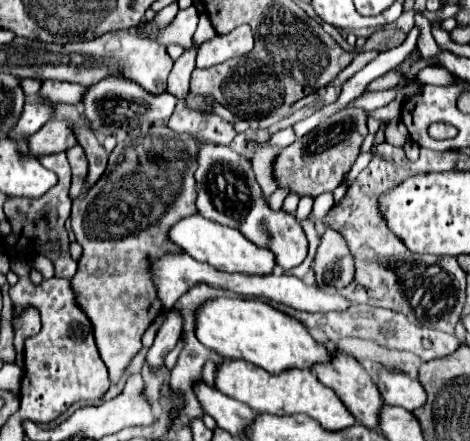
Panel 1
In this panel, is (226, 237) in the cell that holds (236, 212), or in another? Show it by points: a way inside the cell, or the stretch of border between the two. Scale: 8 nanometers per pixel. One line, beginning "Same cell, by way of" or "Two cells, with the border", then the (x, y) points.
Two cells, with the border (198, 213), (200, 213), (200, 216), (208, 218), (208, 220), (215, 220), (218, 224), (237, 228), (254, 244), (274, 252), (277, 268)

